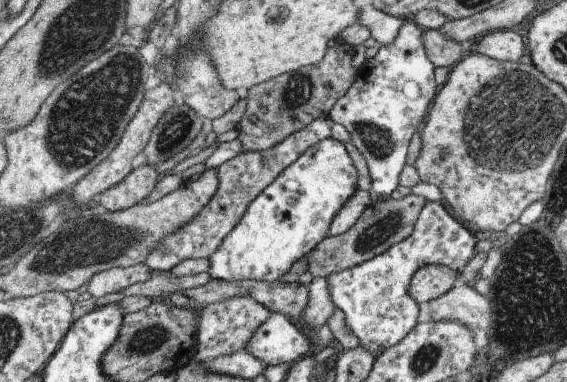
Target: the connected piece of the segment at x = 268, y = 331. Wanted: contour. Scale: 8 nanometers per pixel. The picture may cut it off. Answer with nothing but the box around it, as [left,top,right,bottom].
[246,313,312,365]

